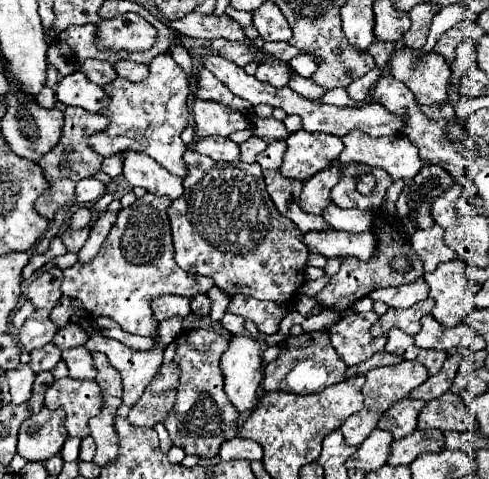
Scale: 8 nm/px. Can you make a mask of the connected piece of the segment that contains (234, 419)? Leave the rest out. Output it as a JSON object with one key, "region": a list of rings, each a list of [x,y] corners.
{"region":[[[190,329],[188,333],[182,331],[176,343],[178,349],[174,363],[180,365],[182,375],[176,405],[164,421],[164,427],[170,433],[172,443],[176,447],[182,447],[186,455],[216,457],[220,445],[238,435],[238,411],[224,393],[224,377],[218,367],[222,353],[228,347],[228,341],[214,331]]]}

